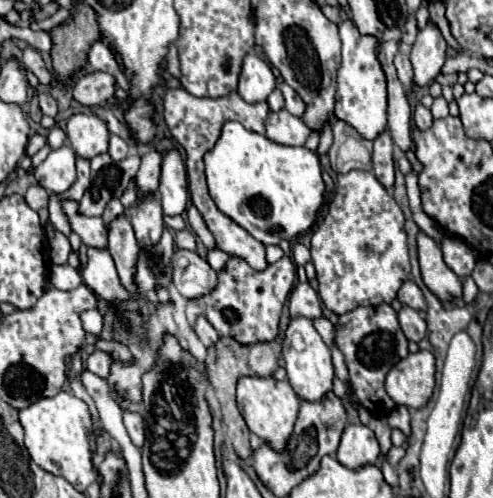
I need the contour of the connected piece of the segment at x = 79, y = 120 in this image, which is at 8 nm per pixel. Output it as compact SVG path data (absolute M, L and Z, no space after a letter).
M79 112L67 120L67 138L71 148L81 158L93 158L97 154L107 152L109 146L109 130L105 122L93 112Z

